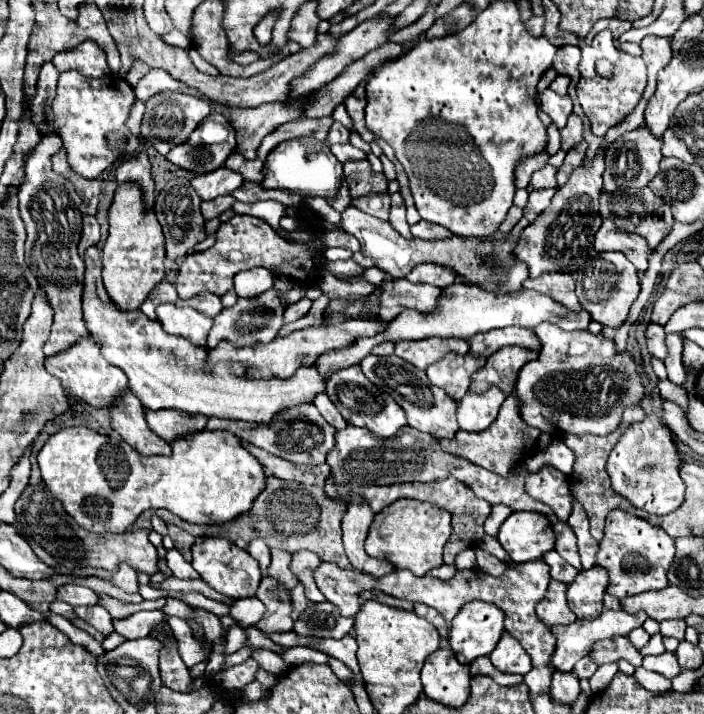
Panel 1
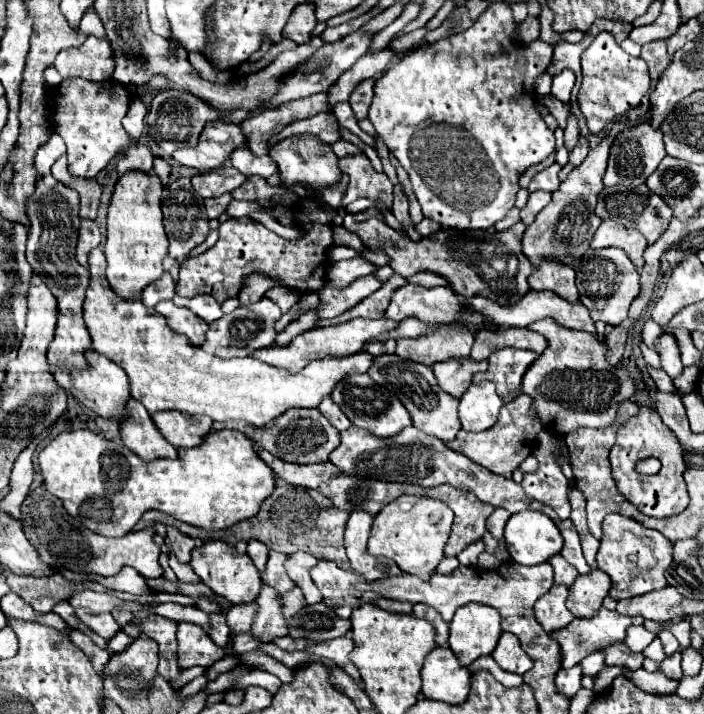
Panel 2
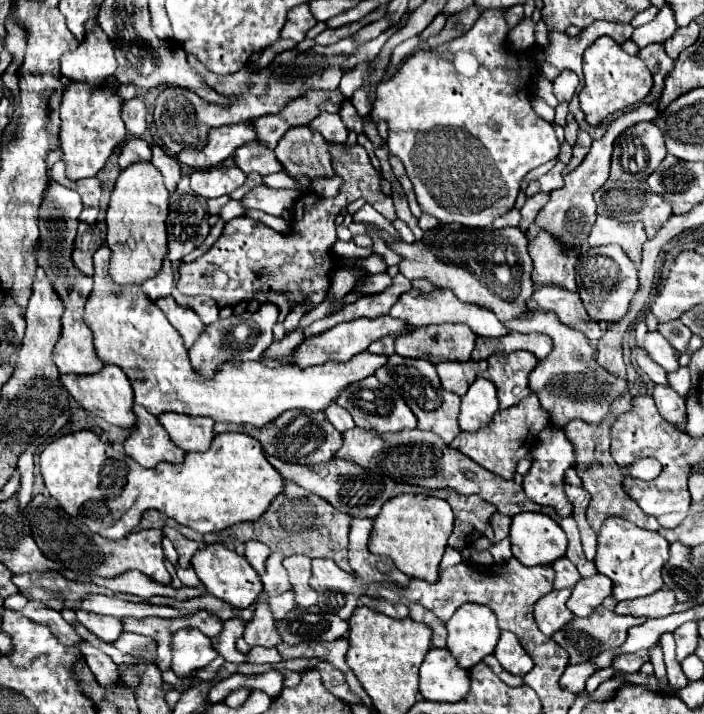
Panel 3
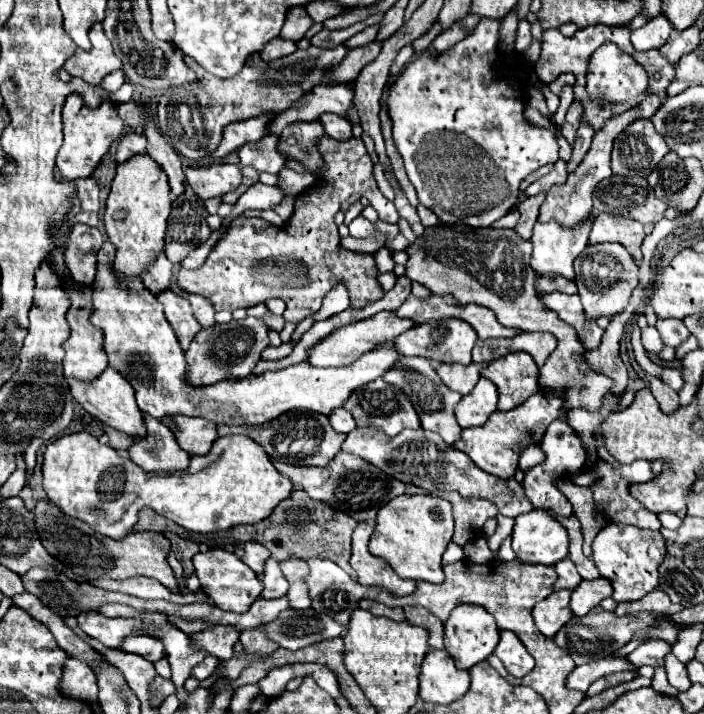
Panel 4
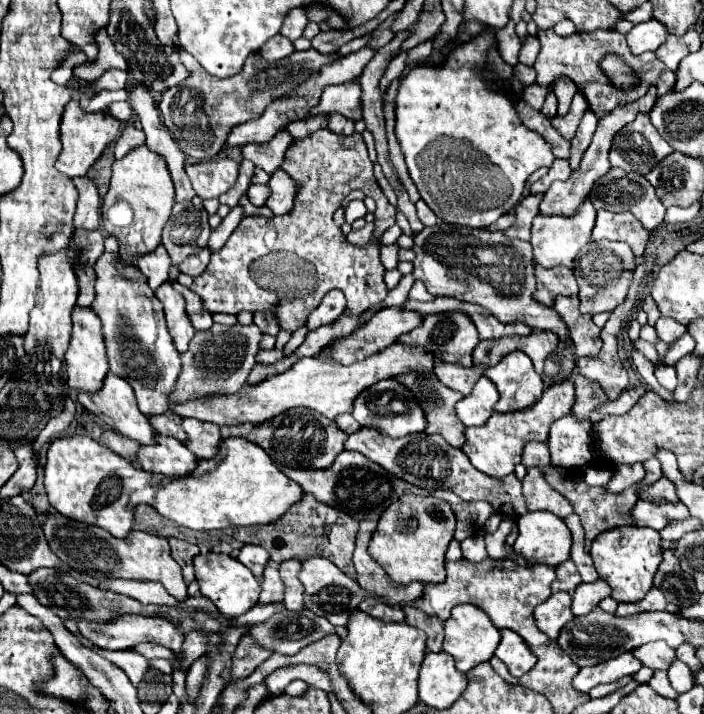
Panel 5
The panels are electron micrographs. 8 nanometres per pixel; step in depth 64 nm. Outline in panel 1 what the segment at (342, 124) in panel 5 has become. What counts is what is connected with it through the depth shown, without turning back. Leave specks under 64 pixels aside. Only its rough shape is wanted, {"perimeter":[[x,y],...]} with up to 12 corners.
{"perimeter":[[298,118],[264,138],[258,158],[290,138],[326,140],[334,120]]}

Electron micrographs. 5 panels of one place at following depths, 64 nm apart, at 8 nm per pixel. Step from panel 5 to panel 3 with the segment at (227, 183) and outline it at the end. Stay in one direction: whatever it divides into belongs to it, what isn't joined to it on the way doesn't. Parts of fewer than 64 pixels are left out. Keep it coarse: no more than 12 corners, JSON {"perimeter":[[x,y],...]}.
{"perimeter":[[238,166],[194,170],[194,194],[218,198],[232,194],[246,180]]}

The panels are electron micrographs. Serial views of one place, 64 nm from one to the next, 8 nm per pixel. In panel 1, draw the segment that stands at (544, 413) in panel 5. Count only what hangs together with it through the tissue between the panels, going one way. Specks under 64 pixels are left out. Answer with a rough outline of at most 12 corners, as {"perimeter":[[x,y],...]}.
{"perimeter":[[508,396],[490,428],[460,430],[440,446],[508,476],[534,454],[538,428]]}

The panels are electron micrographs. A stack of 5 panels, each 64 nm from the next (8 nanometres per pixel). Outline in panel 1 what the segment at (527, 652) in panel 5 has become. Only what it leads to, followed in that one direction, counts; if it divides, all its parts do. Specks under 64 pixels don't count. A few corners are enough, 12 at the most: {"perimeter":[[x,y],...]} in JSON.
{"perimeter":[[508,632],[490,660],[498,670],[526,674],[530,656]]}

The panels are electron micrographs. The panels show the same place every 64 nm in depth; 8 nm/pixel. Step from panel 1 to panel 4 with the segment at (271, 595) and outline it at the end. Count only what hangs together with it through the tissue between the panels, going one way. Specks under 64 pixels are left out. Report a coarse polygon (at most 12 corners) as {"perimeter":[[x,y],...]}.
{"perimeter":[[262,626],[244,630],[240,644],[246,654],[268,656],[278,648]]}

